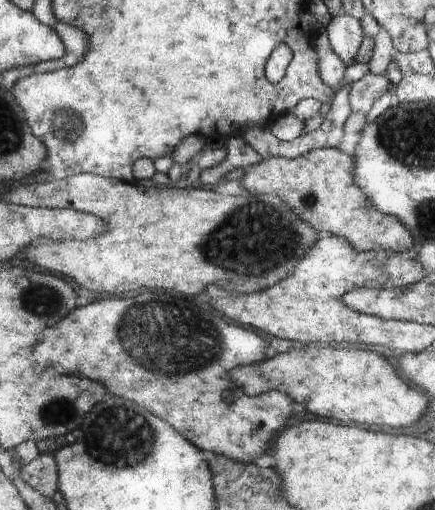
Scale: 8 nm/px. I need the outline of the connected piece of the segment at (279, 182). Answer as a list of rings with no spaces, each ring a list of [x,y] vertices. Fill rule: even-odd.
[[[338,148],[320,150],[313,149],[295,158],[283,158],[282,156],[277,158],[266,158],[265,160],[261,160],[260,163],[250,166],[244,170],[245,173],[240,182],[250,194],[268,194],[271,196],[278,196],[281,200],[284,200],[284,203],[289,205],[290,210],[294,211],[296,215],[299,215],[300,219],[309,223],[309,226],[312,226],[317,232],[346,238],[356,251],[367,252],[370,250],[390,250],[391,252],[398,253],[399,251],[404,251],[404,249],[414,248],[414,236],[411,234],[409,229],[396,216],[378,211],[375,208],[375,205],[371,202],[371,199],[360,189],[359,184],[355,182],[355,157],[351,154],[342,152]]]

